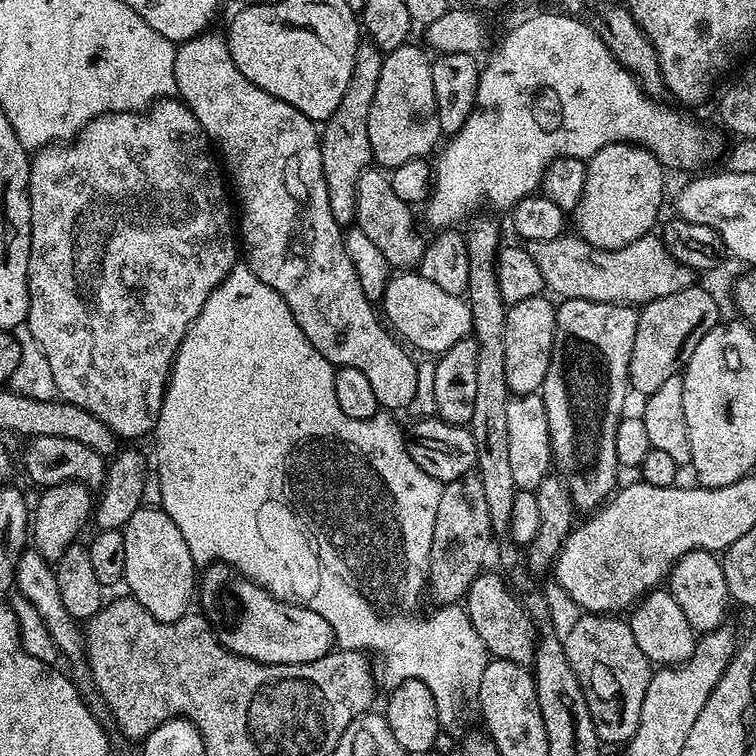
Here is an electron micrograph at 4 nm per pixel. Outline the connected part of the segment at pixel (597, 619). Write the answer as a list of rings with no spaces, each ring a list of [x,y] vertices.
[[[580,614],[580,617],[569,626],[568,633],[563,633],[562,639],[570,670],[574,670],[578,678],[580,689],[586,698],[586,706],[590,706],[594,730],[605,745],[627,745],[638,726],[638,718],[642,714],[642,698],[646,698],[646,686],[654,671],[646,654],[642,654],[627,619],[616,614]]]

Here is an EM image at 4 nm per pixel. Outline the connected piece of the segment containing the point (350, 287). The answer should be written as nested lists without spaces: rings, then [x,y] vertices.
[[[205,30],[199,36],[183,41],[177,47],[176,57],[174,58],[174,78],[176,79],[176,92],[179,99],[188,105],[188,109],[194,114],[194,118],[198,118],[200,129],[207,134],[209,141],[214,142],[215,147],[216,144],[220,147],[221,157],[219,156],[219,159],[222,164],[222,159],[224,159],[225,165],[223,164],[223,167],[226,169],[227,179],[230,181],[231,187],[232,184],[236,187],[234,200],[238,205],[238,236],[242,241],[243,259],[244,256],[248,259],[245,260],[248,269],[258,278],[262,278],[262,282],[266,282],[266,286],[273,288],[284,299],[286,306],[290,306],[290,314],[294,314],[302,334],[306,334],[306,338],[310,338],[310,346],[314,346],[314,350],[318,350],[318,354],[322,354],[322,358],[326,358],[336,368],[357,368],[362,370],[362,374],[366,374],[370,386],[374,389],[374,398],[378,398],[381,409],[396,410],[392,408],[406,407],[415,398],[416,391],[420,388],[420,380],[416,377],[416,364],[408,357],[409,349],[378,319],[377,309],[376,312],[372,309],[375,308],[373,301],[369,300],[368,295],[364,293],[362,282],[358,282],[354,262],[350,262],[350,256],[346,254],[342,225],[336,221],[330,210],[330,198],[328,197],[324,171],[322,170],[322,154],[320,153],[320,137],[317,125],[294,106],[274,98],[274,94],[266,94],[266,90],[250,83],[246,78],[246,74],[242,74],[242,70],[238,70],[238,66],[234,66],[234,58],[230,58],[228,53],[227,39],[223,35],[215,36],[212,30]]]

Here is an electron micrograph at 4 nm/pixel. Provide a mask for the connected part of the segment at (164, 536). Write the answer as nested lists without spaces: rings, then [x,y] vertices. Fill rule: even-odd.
[[[142,506],[134,514],[130,514],[130,522],[122,529],[126,542],[126,570],[123,583],[128,584],[127,591],[133,600],[142,605],[158,622],[174,622],[178,618],[189,615],[194,604],[194,593],[198,588],[198,566],[190,554],[190,546],[186,546],[186,538],[182,538],[182,530],[174,526],[172,519],[159,506]]]

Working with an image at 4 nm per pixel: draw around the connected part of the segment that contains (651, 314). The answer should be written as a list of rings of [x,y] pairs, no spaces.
[[[683,288],[674,294],[666,294],[639,309],[636,321],[638,330],[634,334],[634,350],[630,354],[628,383],[633,393],[641,392],[647,398],[666,382],[666,378],[677,375],[682,365],[694,354],[694,346],[715,324],[721,323],[720,308],[716,300],[704,288]]]

